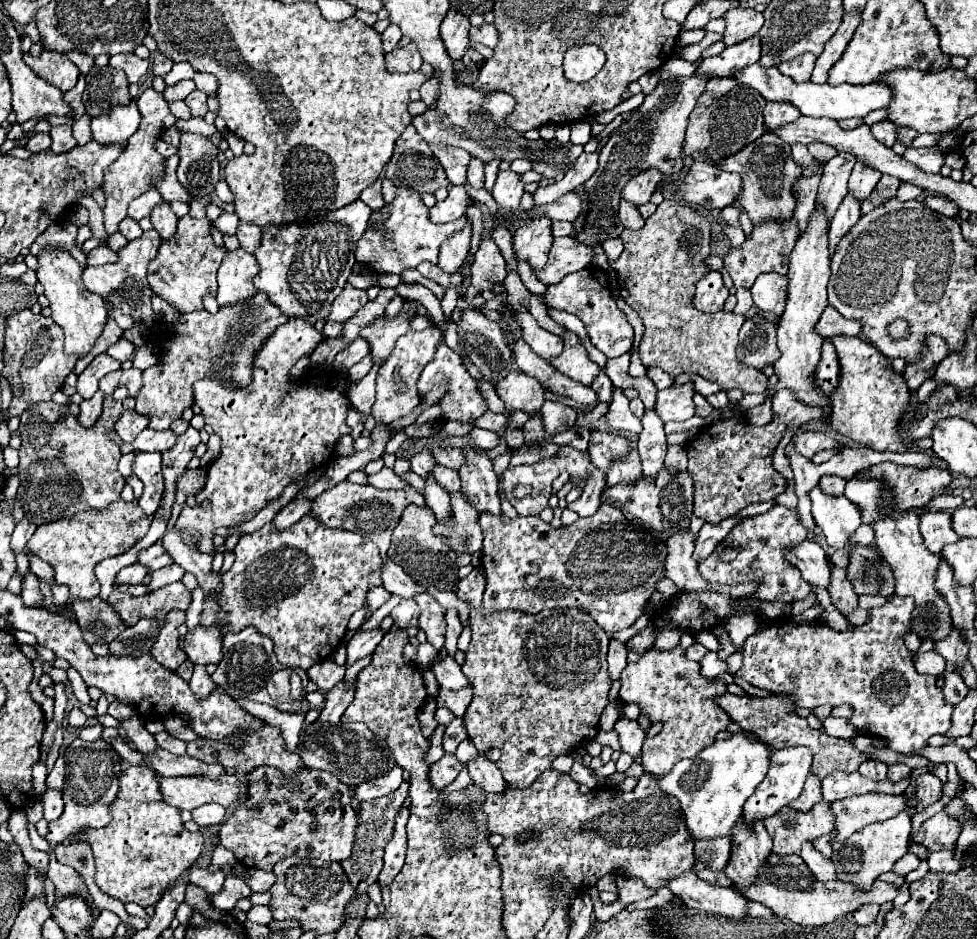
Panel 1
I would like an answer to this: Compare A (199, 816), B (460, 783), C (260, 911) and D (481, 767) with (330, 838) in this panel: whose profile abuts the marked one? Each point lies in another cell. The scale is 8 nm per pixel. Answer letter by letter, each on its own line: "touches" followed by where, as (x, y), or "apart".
A: touches (224, 819)
B: apart
C: apart
D: apart

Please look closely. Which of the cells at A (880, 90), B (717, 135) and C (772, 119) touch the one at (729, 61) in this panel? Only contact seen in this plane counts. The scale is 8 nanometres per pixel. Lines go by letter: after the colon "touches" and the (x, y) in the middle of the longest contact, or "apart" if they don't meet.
A: touches (744, 68)
B: touches (721, 77)
C: apart

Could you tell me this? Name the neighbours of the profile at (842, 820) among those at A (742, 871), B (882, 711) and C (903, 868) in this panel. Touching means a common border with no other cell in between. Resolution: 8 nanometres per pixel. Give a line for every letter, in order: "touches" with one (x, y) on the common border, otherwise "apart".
A: apart
B: apart
C: apart

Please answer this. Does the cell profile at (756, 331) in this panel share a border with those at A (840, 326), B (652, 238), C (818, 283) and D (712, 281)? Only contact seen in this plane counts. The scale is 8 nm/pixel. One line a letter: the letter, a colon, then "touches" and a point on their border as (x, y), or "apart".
A: apart
B: touches (736, 353)
C: touches (776, 344)
D: apart

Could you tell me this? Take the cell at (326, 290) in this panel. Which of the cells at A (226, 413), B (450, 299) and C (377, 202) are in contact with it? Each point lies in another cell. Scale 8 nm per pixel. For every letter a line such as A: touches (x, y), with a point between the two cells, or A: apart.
A: touches (302, 319)
B: apart
C: touches (367, 205)

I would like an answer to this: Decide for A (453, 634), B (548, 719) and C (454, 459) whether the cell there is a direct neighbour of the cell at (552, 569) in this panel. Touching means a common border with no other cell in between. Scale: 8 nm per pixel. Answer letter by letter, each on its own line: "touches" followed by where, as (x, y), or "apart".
A: apart
B: touches (550, 609)
C: apart

